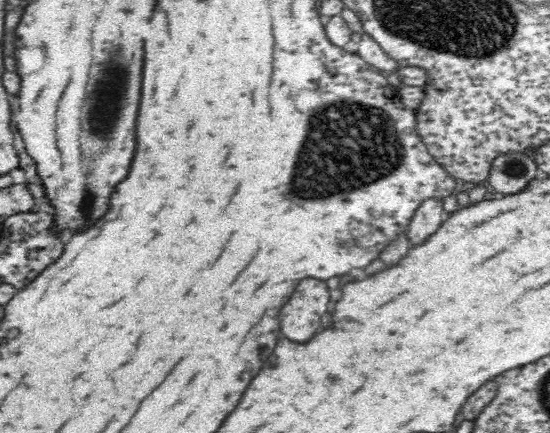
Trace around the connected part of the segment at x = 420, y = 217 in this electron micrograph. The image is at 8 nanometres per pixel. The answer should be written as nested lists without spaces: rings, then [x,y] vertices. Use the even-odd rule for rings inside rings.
[[[430,196],[420,202],[410,224],[414,224],[414,236],[430,236],[434,234],[444,220],[448,218],[448,212],[444,210],[443,198]]]

